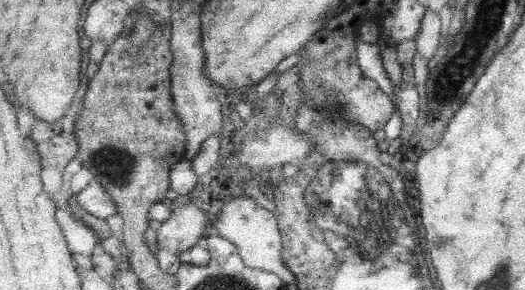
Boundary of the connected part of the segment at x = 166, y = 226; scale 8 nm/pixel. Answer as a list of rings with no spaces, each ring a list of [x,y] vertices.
[[[192,200],[179,204],[166,221],[157,225],[159,230],[156,248],[164,249],[178,257],[187,249],[198,245],[200,237],[209,227],[203,201]]]

